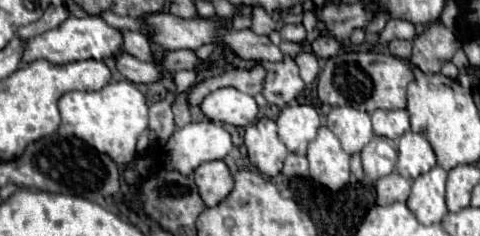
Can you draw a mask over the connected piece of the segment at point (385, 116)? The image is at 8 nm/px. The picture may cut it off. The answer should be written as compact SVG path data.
M406 88L406 108L376 110L374 114L368 114L368 116L372 122L372 132L382 138L393 139L396 142L396 154L398 154L398 136L404 132L412 132L410 112L408 112L408 88Z

